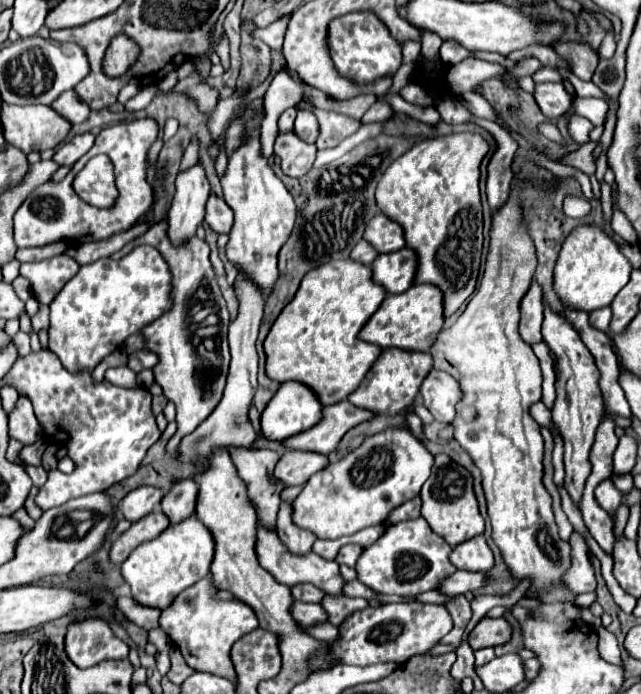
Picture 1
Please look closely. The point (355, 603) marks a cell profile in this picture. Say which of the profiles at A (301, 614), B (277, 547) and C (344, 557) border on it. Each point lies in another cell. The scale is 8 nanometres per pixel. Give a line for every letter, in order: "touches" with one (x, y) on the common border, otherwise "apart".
A: touches (324, 610)
B: touches (332, 595)
C: apart

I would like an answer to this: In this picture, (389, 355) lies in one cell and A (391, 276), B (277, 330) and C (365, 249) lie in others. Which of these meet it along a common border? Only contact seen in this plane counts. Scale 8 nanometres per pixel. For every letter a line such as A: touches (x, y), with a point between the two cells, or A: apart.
A: apart
B: touches (365, 375)
C: apart

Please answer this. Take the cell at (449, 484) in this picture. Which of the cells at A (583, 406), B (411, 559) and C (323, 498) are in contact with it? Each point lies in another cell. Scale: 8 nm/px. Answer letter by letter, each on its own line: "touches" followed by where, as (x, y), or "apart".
A: apart
B: touches (436, 532)
C: touches (429, 475)

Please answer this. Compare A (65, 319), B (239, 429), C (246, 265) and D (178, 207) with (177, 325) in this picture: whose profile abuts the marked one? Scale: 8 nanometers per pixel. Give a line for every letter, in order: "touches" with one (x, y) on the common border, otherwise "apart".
A: touches (170, 283)
B: touches (220, 398)
C: apart
D: touches (169, 237)

